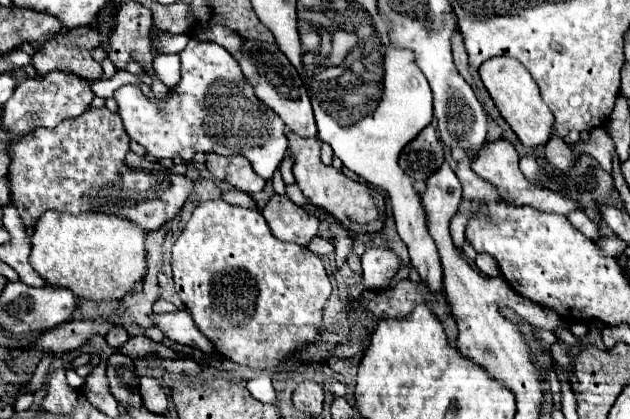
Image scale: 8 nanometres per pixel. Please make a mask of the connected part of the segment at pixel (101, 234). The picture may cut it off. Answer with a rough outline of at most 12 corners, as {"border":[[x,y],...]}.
{"border":[[46,210],[32,268],[94,302],[138,292],[148,232]]}

